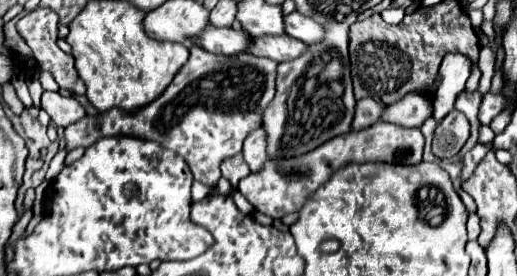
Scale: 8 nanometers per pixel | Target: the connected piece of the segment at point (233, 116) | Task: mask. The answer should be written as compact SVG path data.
M193 45L189 53L189 61L159 99L135 113L111 109L103 115L83 117L81 121L65 127L65 149L89 147L97 139L119 133L149 139L179 153L197 181L209 187L217 185L221 177L221 161L237 155L249 131L261 125L263 111L275 95L277 63L251 53L231 57L213 55L197 45Z

